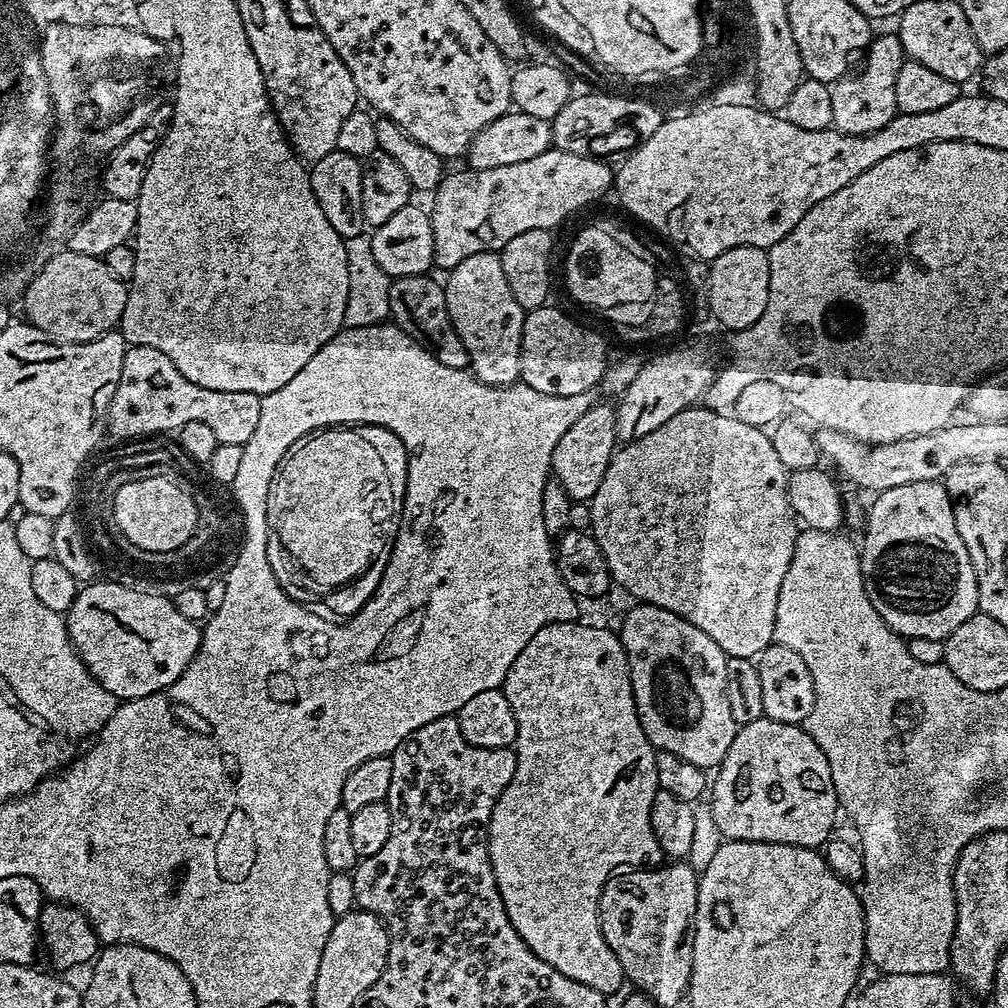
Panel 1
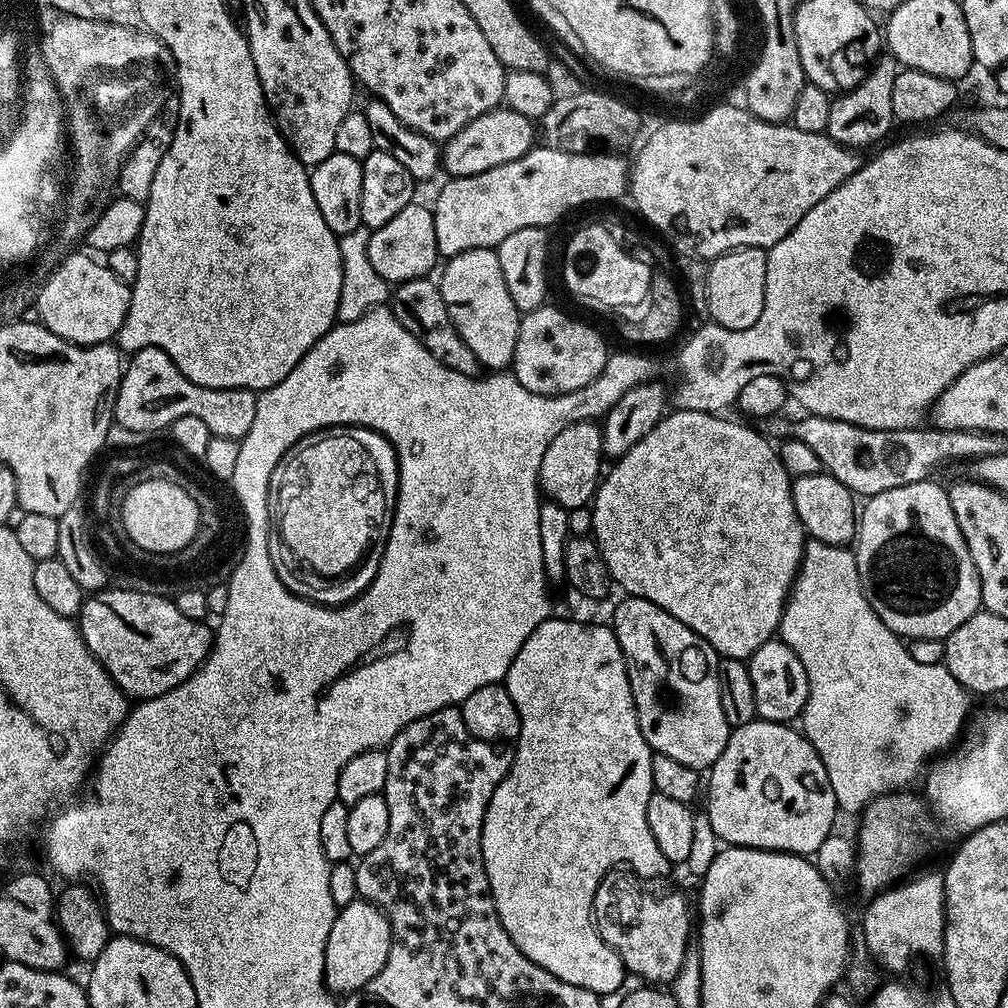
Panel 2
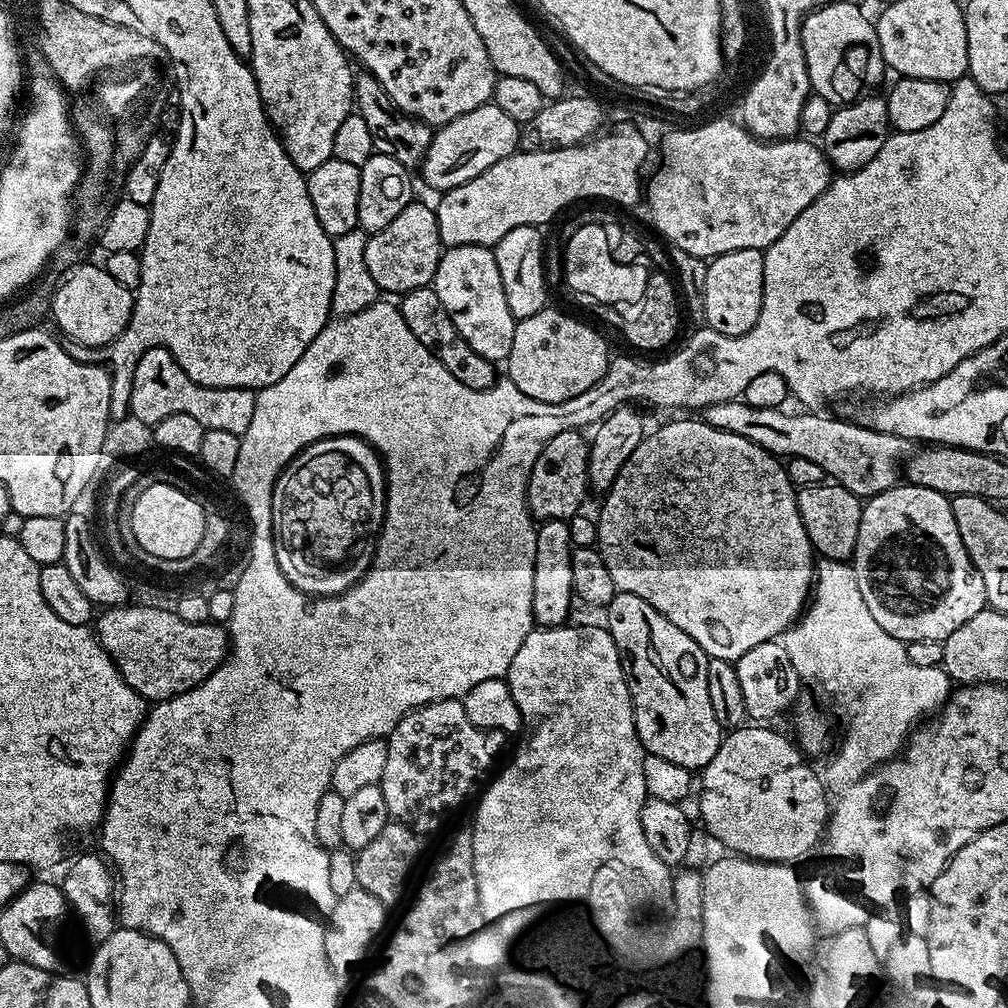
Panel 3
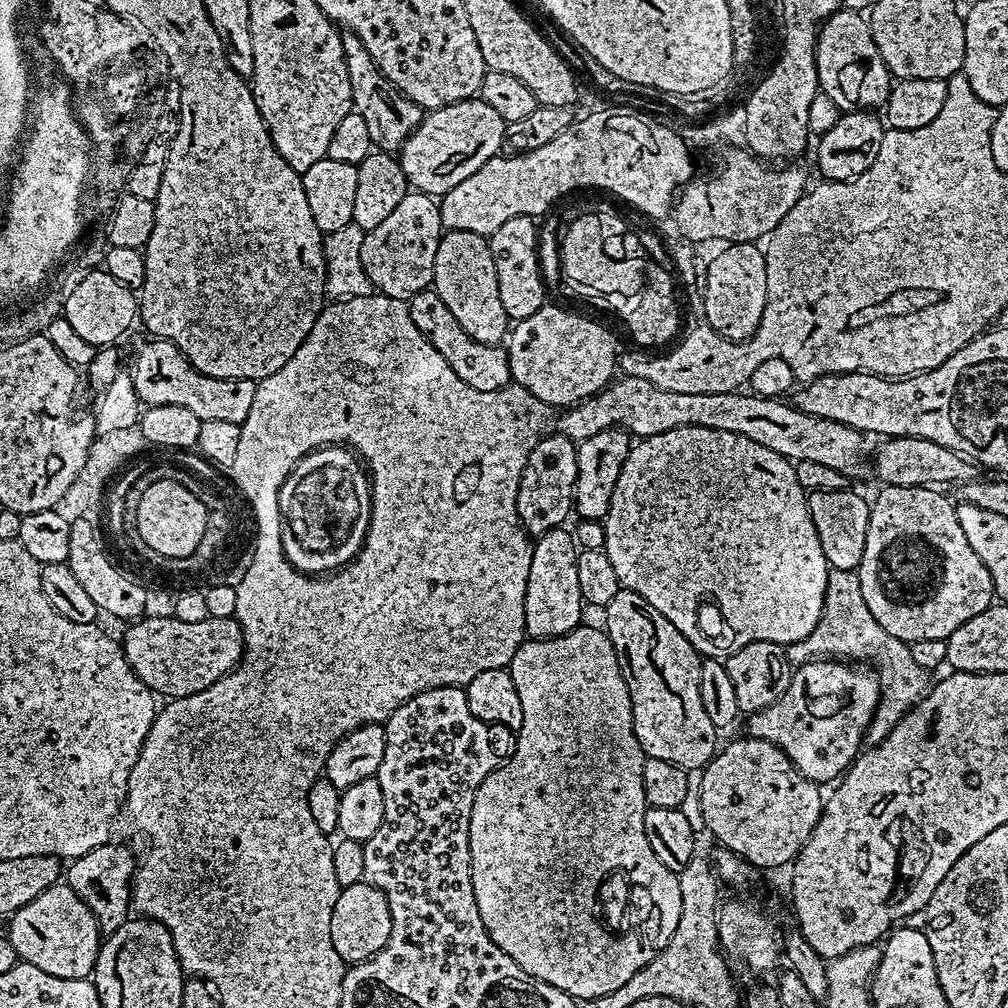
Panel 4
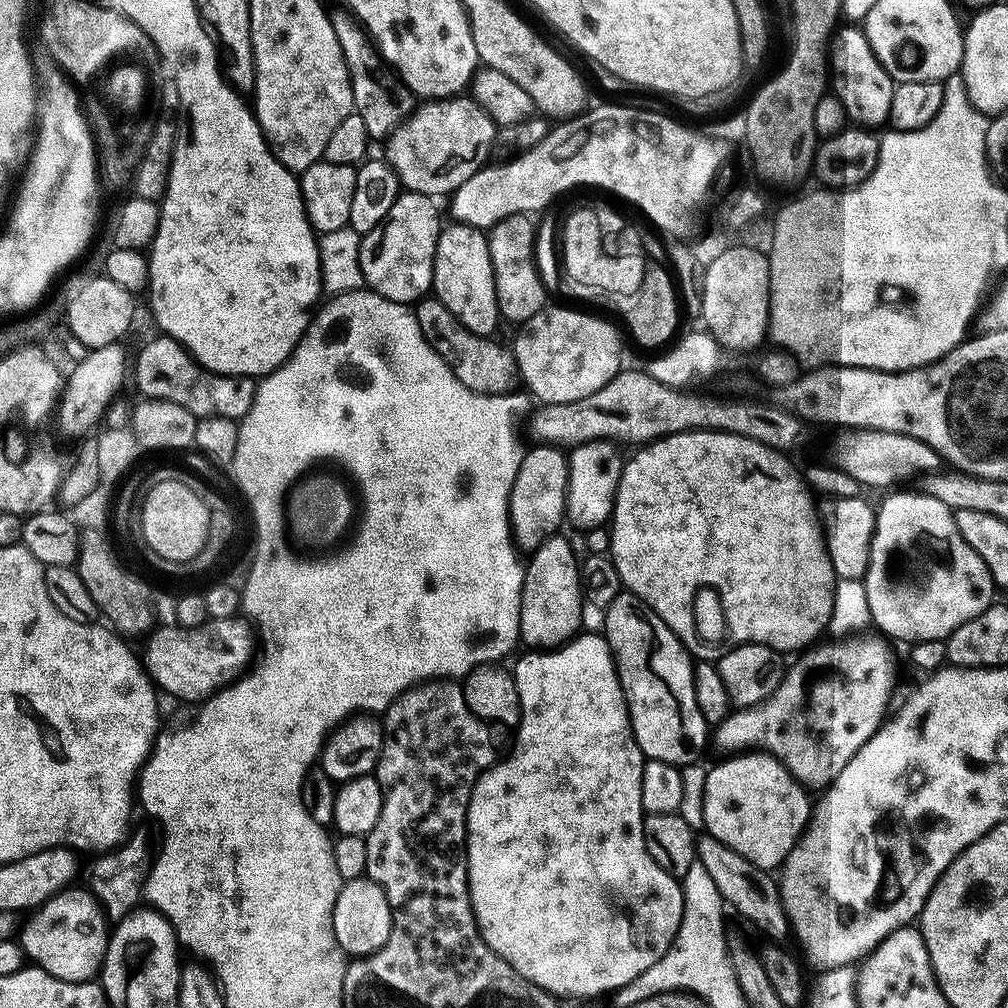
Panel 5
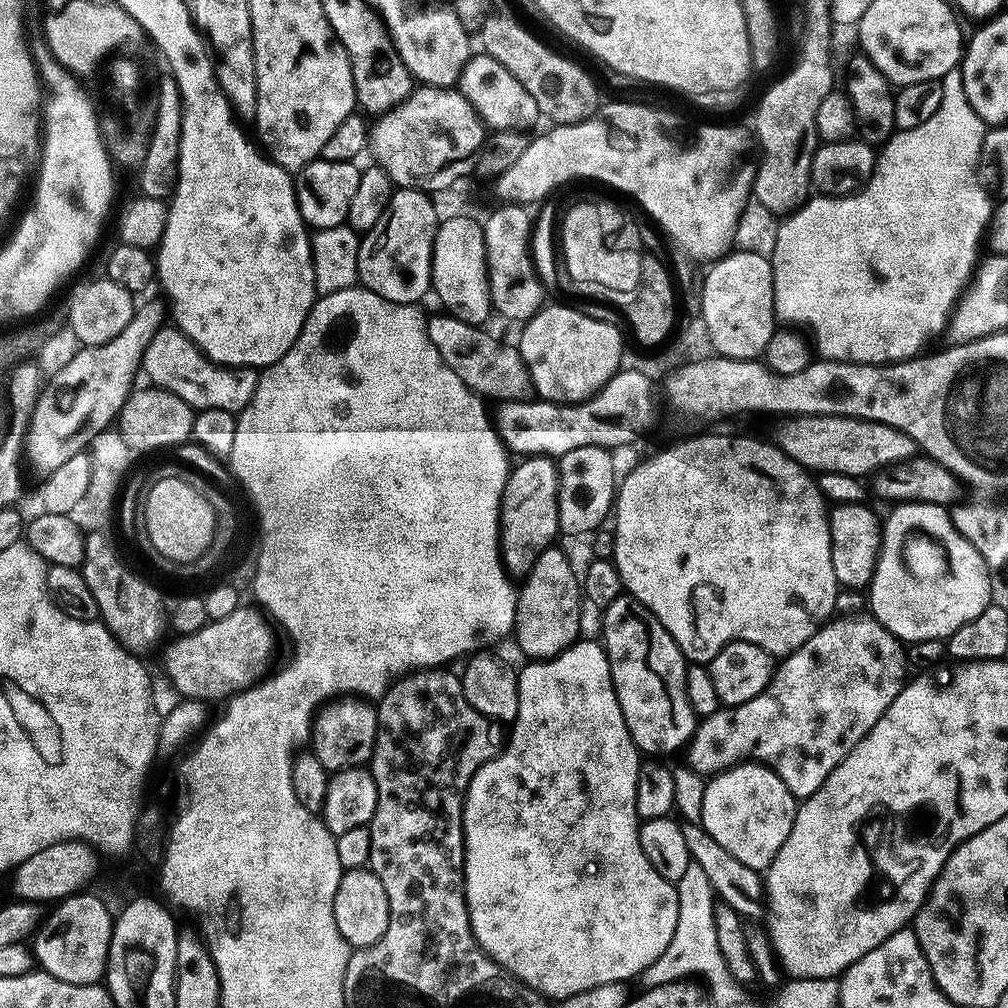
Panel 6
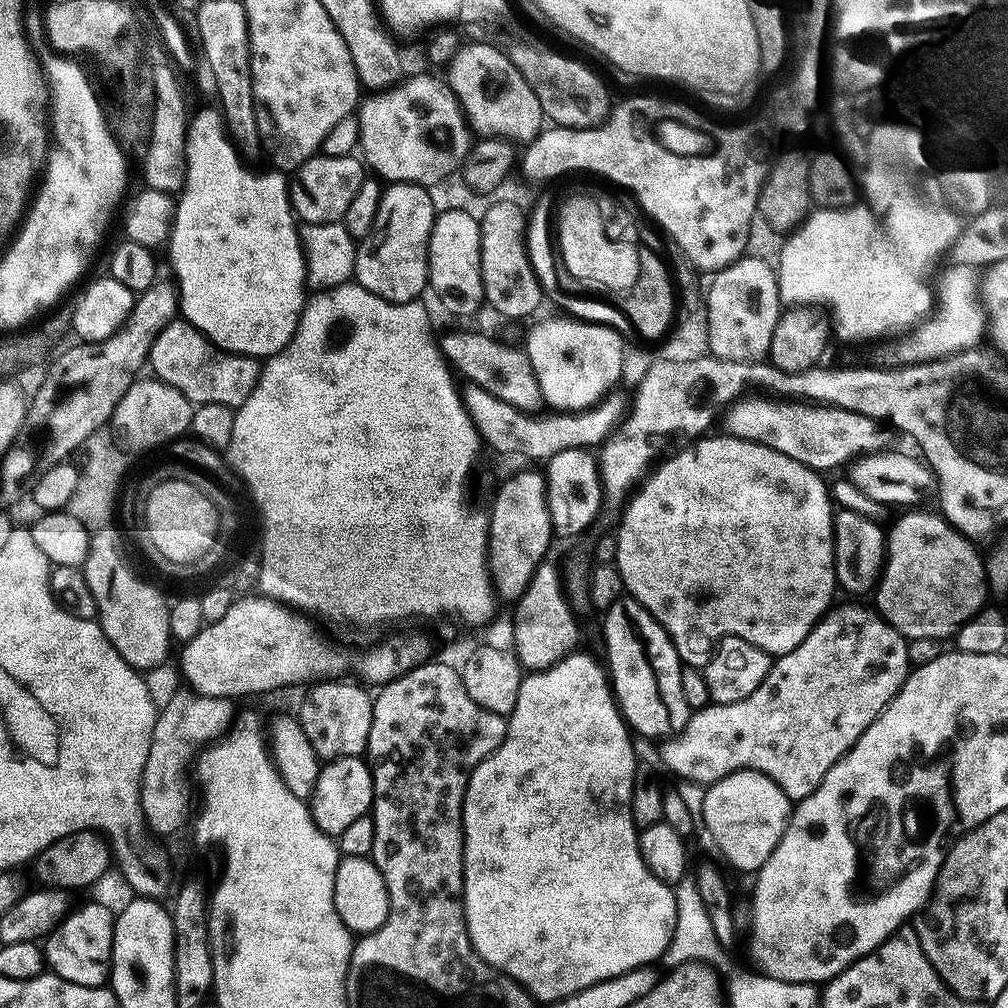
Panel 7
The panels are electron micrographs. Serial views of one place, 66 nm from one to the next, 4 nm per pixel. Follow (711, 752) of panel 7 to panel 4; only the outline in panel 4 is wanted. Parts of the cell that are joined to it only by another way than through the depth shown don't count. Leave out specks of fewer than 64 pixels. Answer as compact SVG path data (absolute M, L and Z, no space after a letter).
M840 658L807 660L789 675L788 685L780 698L761 712L753 712L747 717L747 735L753 740L765 740L778 746L793 766L817 786L831 785L843 777L852 767L853 760L860 755L881 695L880 677L867 663L845 662Z

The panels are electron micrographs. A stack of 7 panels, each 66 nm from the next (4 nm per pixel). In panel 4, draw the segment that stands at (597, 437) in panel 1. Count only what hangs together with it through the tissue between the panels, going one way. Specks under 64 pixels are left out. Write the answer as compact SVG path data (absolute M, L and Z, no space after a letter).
M551 435L537 439L536 445L530 450L526 466L520 471L518 496L514 501L520 526L532 538L546 534L546 530L561 527L565 523L564 519L568 515L571 517L574 512L578 478L576 444L567 436Z

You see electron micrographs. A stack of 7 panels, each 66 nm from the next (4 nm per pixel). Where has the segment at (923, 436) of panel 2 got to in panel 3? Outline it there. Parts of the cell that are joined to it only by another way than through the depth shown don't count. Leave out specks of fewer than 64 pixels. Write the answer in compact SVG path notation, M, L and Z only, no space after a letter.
M737 398L706 406L702 409L702 419L718 430L742 434L742 438L762 446L777 458L807 458L822 466L825 477L861 498L877 496L901 483L902 465L914 451L913 441L893 432L863 428L848 418L839 420L836 416L819 416L816 410L784 411L783 407L752 406Z

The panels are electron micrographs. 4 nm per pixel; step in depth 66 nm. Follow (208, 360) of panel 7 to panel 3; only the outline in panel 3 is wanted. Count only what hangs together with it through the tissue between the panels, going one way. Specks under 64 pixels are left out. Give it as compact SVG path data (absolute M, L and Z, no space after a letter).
M148 348L136 360L128 406L132 418L151 426L170 414L190 414L202 422L205 430L230 430L230 434L241 437L248 431L250 418L254 418L256 392L250 388L207 388L195 384L164 348Z

